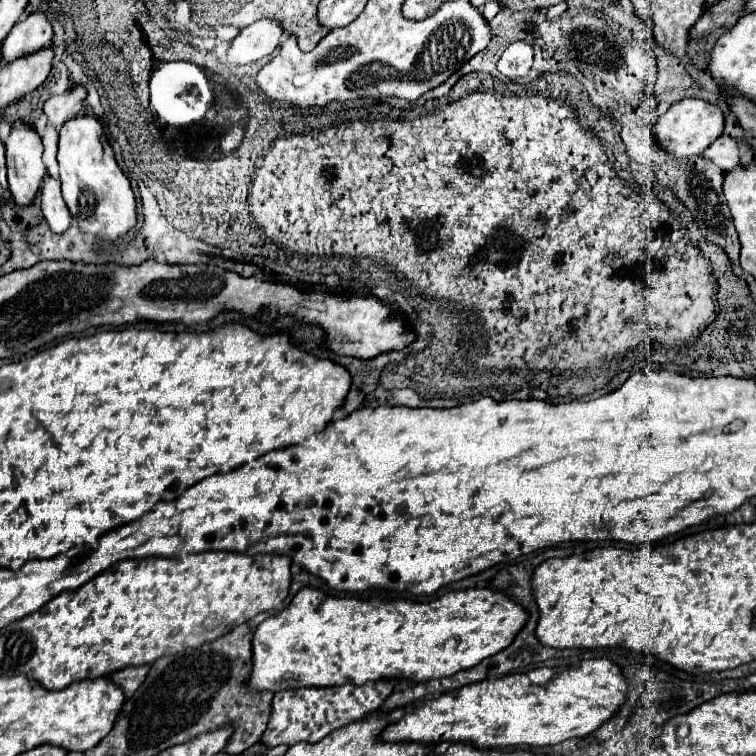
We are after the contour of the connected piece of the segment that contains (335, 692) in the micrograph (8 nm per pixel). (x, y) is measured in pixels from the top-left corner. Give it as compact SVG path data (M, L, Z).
M378 680L376 684L363 684L355 686L344 684L332 687L303 687L288 690L288 692L276 692L274 704L272 704L272 716L268 722L268 728L262 736L262 742L268 746L278 744L296 744L302 740L318 742L324 736L328 736L332 730L338 730L346 726L348 722L360 720L368 712L374 712L382 706L386 696L392 692L394 680Z

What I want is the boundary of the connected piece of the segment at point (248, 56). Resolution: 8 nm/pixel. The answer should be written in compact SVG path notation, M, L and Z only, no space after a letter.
M258 20L240 30L228 48L230 64L250 64L268 56L280 44L282 28L276 20Z

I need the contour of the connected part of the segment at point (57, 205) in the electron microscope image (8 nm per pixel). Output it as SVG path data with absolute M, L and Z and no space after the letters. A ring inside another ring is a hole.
M50 176L44 178L44 186L42 186L42 212L44 212L44 218L52 232L62 234L70 228L72 216L62 198L60 180L50 178Z

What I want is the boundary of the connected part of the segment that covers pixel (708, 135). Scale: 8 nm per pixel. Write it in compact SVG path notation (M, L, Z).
M686 98L672 104L670 110L664 116L660 116L656 124L656 138L666 154L680 160L680 158L702 154L722 134L722 128L724 128L724 116L718 106L696 98Z

